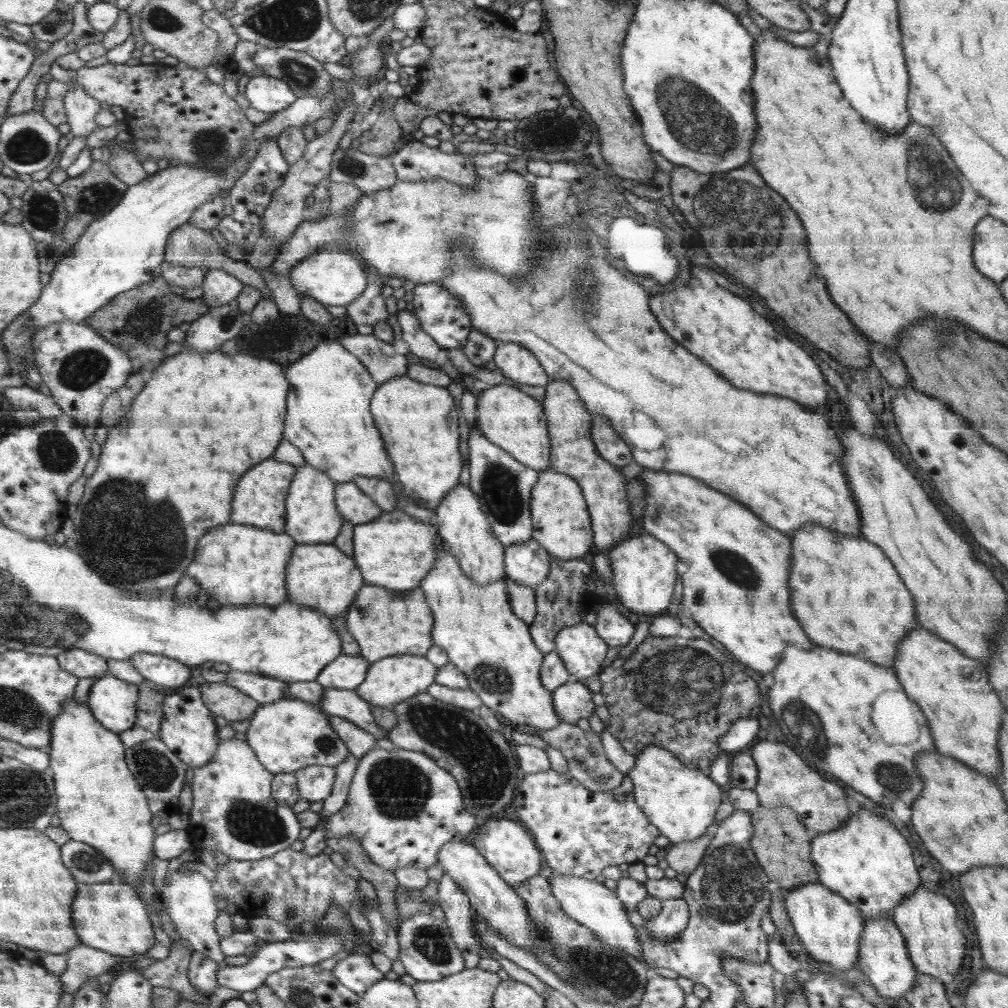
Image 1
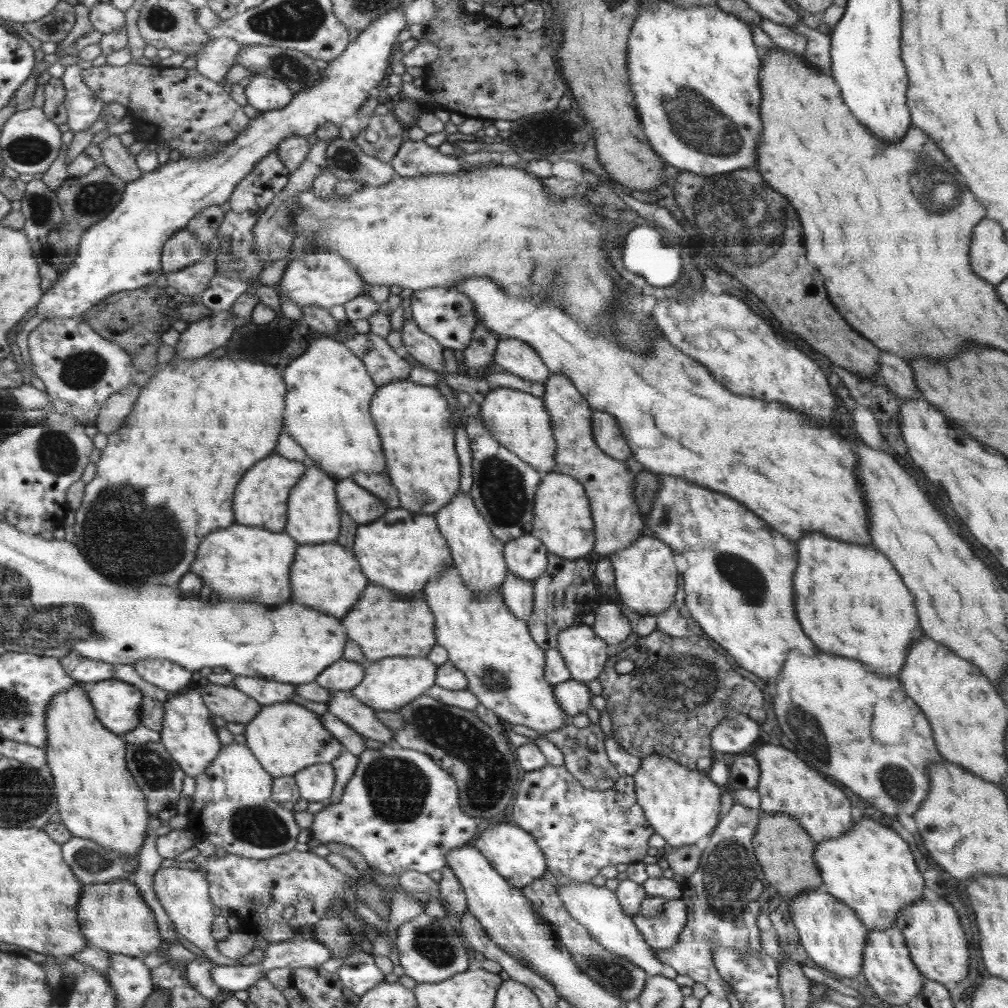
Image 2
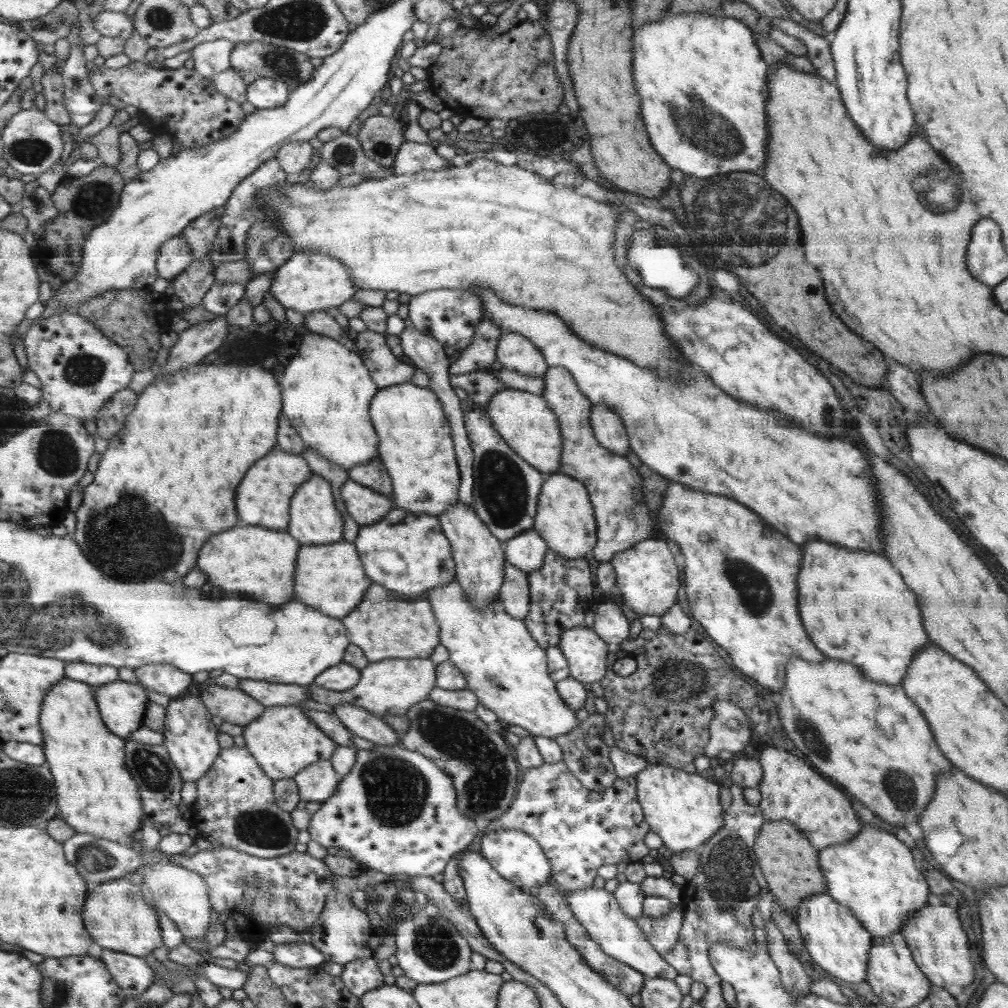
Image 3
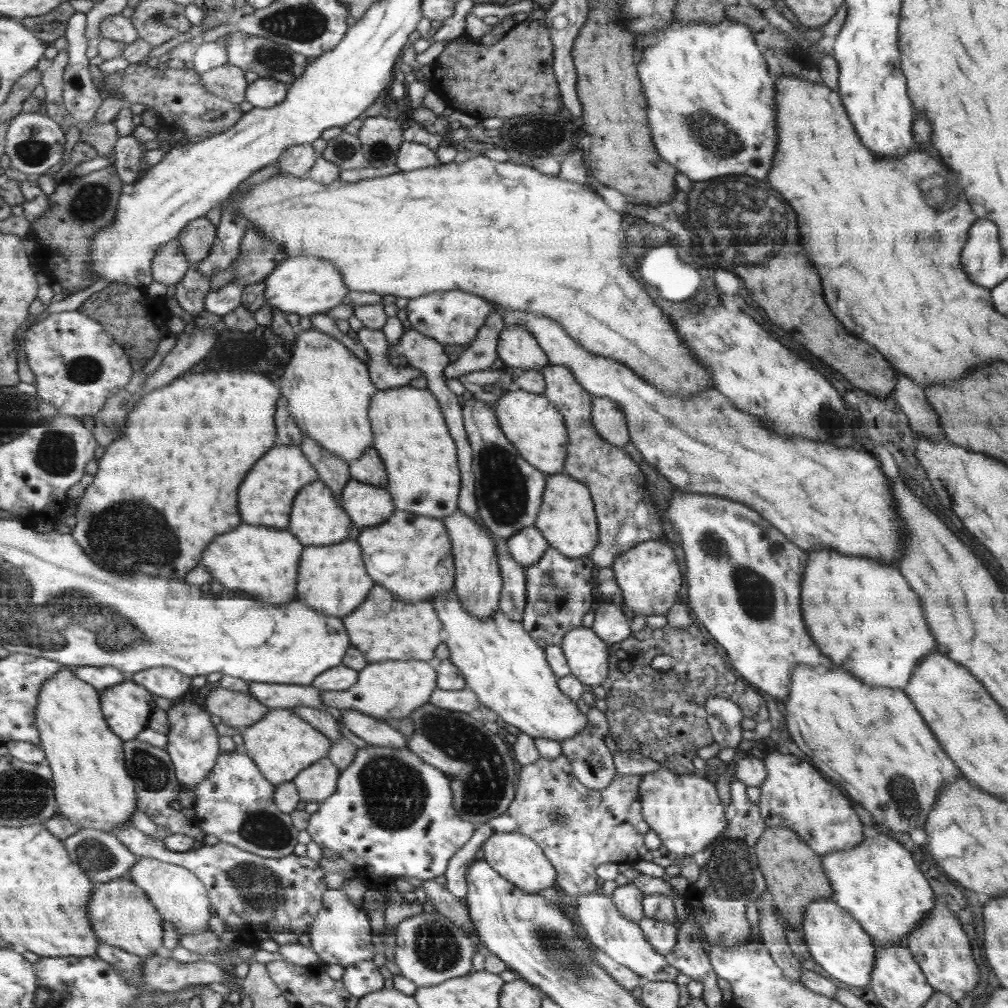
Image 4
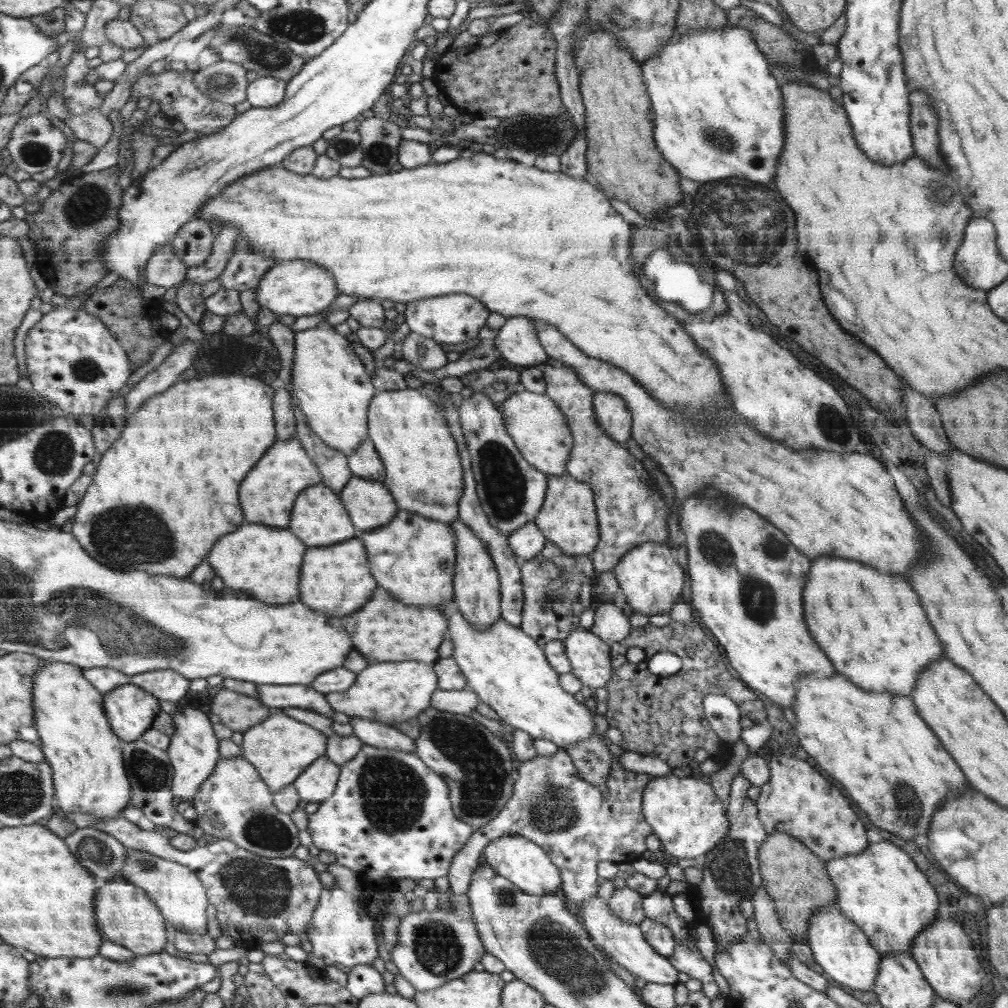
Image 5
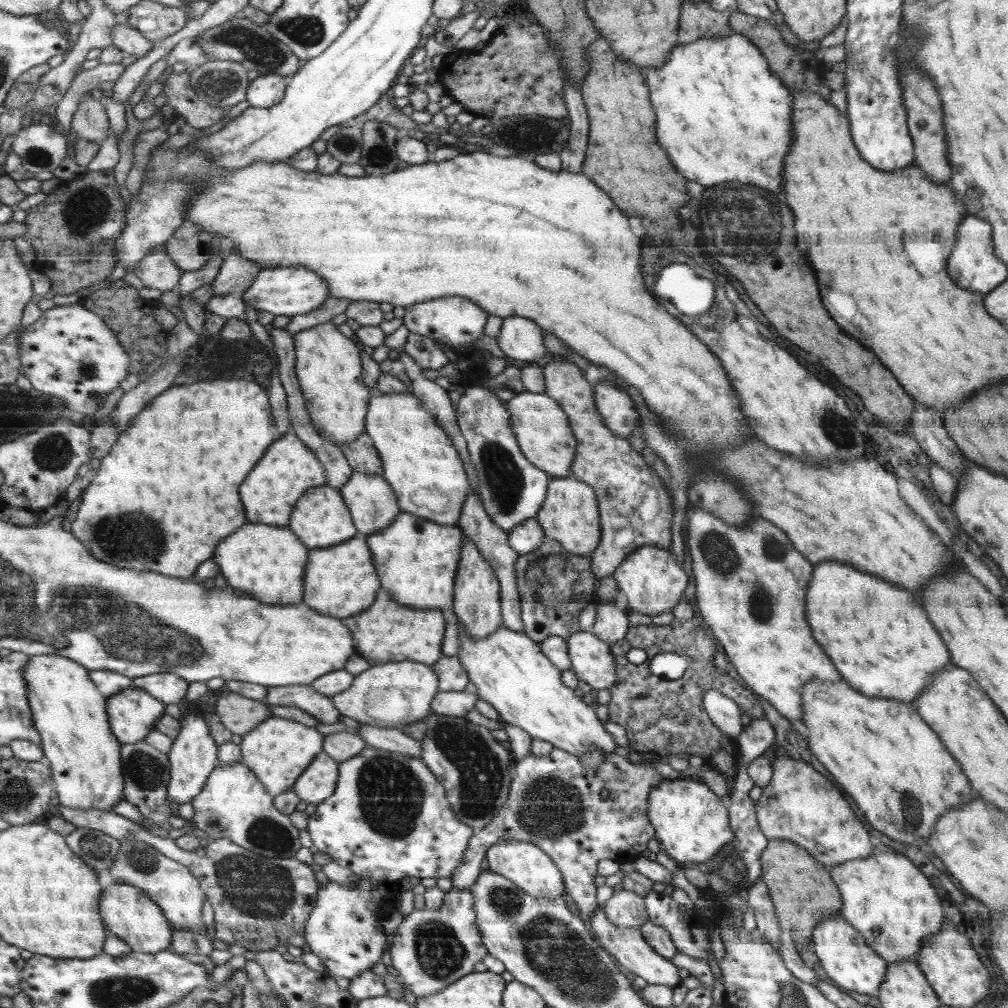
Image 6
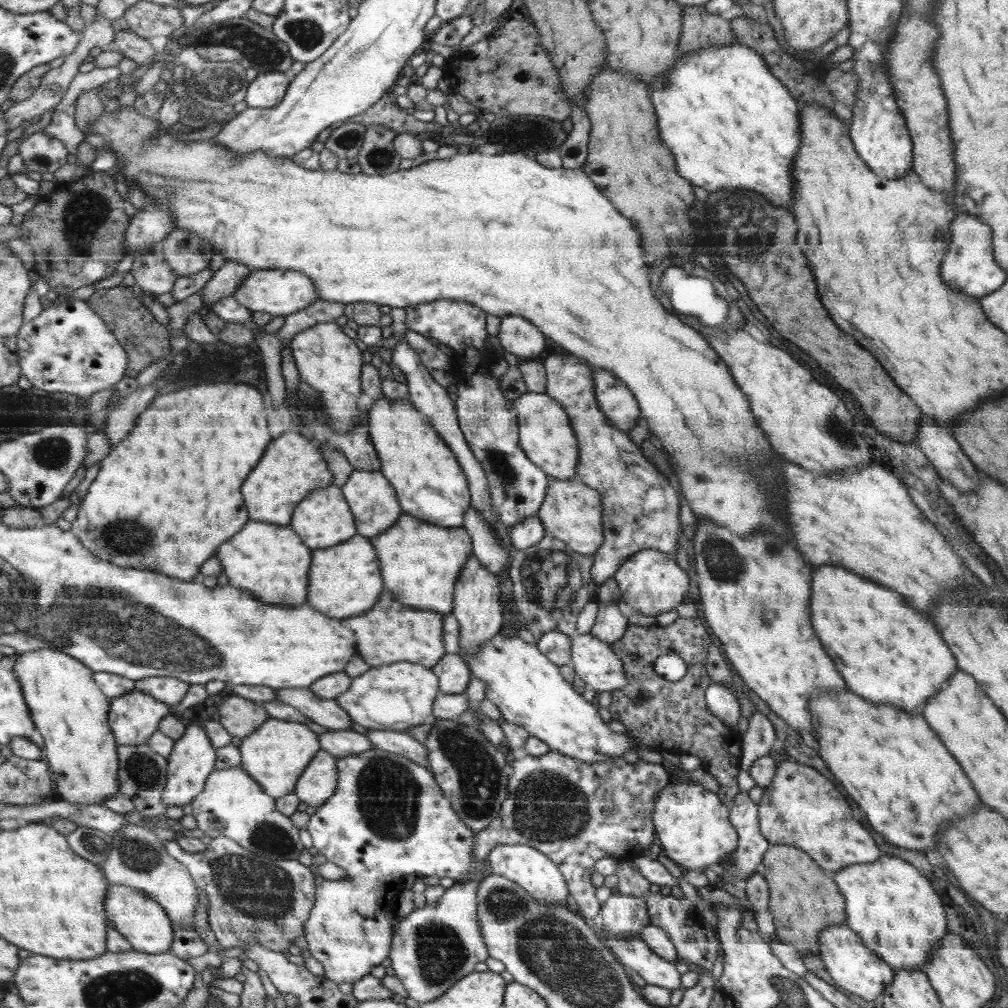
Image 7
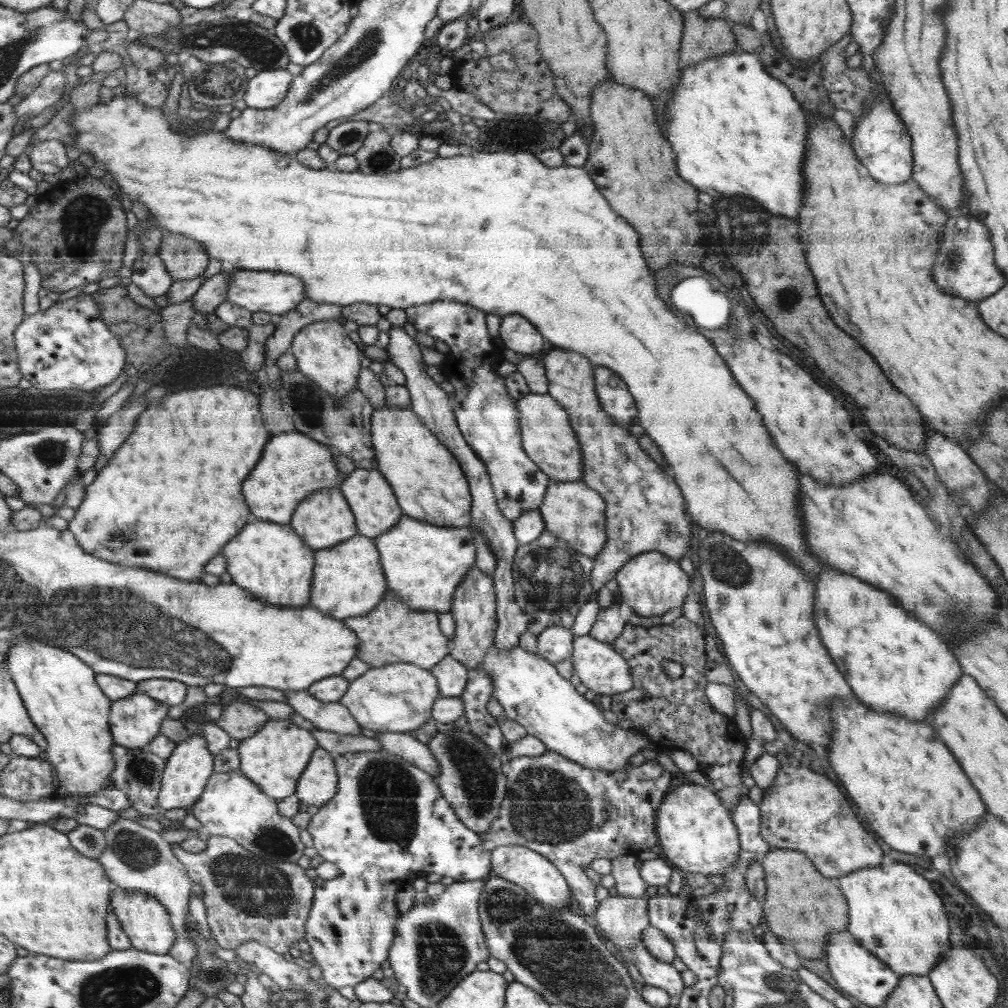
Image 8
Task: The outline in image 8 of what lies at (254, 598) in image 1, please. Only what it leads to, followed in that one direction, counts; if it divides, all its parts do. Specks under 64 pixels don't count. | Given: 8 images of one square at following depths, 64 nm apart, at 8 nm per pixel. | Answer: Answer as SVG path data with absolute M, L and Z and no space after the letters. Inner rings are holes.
M260 520L248 524L248 528L224 548L224 556L230 564L229 573L234 576L232 582L248 588L260 600L282 606L308 604L314 552L316 550L310 550L289 524L270 524Z

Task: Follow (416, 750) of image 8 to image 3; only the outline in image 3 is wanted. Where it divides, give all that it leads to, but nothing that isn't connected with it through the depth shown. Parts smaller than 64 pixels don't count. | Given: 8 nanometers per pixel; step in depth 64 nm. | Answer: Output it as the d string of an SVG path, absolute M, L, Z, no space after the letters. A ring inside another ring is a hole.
M354 703L335 704L335 715L352 733L360 738L366 738L375 745L400 745L401 738L399 734L389 726L380 716L371 713L367 708L356 706Z

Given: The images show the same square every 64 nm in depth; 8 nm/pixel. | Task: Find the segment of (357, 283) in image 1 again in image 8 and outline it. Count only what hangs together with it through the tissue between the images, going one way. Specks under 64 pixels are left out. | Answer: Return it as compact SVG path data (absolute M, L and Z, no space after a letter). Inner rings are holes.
M243 269L231 279L228 301L240 304L253 313L262 311L277 317L284 312L294 310L300 302L307 300L307 286L300 276L288 273L253 271Z

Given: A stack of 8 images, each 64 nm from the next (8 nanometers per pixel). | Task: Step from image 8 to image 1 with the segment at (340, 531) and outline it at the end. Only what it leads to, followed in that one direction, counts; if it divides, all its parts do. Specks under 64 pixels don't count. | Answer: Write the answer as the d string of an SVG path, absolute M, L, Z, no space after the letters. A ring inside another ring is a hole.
M299 466L287 494L288 536L296 536L296 542L304 544L333 543L343 522L342 514L335 504L336 485L323 470L314 466Z

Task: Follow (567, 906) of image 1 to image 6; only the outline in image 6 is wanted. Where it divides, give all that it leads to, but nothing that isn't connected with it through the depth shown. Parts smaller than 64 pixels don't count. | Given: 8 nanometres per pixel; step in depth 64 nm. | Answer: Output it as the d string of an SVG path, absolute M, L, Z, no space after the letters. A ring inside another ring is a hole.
M602 906L596 908L596 911L590 915L589 923L592 924L592 932L596 934L596 940L606 948L616 960L625 967L630 974L641 976L650 984L666 985L669 987L678 986L680 976L678 976L678 967L674 961L667 957L660 956L655 949L648 944L638 927L618 927L607 917L607 913L602 910Z

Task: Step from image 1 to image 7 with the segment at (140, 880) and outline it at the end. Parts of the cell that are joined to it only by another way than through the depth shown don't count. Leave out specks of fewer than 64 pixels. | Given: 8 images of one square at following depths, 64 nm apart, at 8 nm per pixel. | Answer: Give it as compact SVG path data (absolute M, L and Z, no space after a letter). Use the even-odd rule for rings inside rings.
M44 648L38 652L17 652L16 655L20 655L16 671L19 672L20 680L23 681L24 694L35 723L46 738L45 758L54 770L57 796L72 804L104 805L106 800L112 800L121 794L119 752L121 745L111 723L112 699L96 682L95 670L70 653L52 650L52 648Z

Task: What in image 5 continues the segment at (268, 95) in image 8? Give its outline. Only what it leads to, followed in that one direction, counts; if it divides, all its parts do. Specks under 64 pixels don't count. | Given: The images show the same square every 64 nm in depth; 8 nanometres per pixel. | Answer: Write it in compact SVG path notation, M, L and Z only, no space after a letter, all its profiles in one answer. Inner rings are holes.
M258 77L248 85L248 102L253 107L274 107L286 98L287 82L275 77Z

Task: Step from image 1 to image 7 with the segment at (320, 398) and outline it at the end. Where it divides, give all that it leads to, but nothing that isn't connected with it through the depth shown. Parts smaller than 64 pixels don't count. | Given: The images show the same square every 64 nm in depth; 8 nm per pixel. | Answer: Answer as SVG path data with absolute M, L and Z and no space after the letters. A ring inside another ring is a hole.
M335 321L315 324L292 338L290 348L299 377L320 392L321 408L328 416L328 426L338 434L348 434L359 426L360 368L362 354L354 340L340 330Z

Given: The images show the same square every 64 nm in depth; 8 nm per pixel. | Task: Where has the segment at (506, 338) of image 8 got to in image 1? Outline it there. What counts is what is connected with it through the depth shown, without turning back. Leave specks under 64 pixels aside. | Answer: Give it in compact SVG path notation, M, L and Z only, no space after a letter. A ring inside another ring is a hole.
M498 343L493 359L499 368L498 372L518 384L542 387L548 384L547 370L540 364L535 353L523 345Z

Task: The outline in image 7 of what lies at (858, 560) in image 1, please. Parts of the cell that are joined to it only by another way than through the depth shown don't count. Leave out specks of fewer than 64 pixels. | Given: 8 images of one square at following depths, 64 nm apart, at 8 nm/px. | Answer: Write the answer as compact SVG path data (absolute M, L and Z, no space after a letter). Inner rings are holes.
M822 565L816 574L816 596L812 596L812 624L816 624L816 636L824 640L824 648L832 652L836 668L844 672L848 688L866 700L886 702L908 712L921 713L924 703L943 690L944 683L959 670L958 662L950 646L944 644L932 622L920 612L906 606L900 594L886 586L864 580L842 566Z

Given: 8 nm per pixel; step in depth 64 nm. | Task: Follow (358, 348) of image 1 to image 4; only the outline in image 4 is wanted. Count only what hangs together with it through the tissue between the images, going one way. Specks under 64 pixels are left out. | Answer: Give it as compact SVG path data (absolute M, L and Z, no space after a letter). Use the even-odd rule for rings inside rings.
M362 329L353 334L358 343L366 348L368 354L368 368L371 369L371 377L376 388L385 391L408 385L414 378L424 377L420 369L406 367L401 364L393 366L388 355L388 340L380 330Z

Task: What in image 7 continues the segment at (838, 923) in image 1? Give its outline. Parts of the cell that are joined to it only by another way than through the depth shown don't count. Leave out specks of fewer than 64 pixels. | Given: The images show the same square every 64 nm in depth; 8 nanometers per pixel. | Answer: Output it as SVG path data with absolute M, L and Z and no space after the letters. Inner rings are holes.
M847 923L832 925L824 930L820 938L820 954L828 974L836 986L857 994L866 1001L883 996L883 991L895 982L895 970L872 949L863 943L859 933L852 931Z

